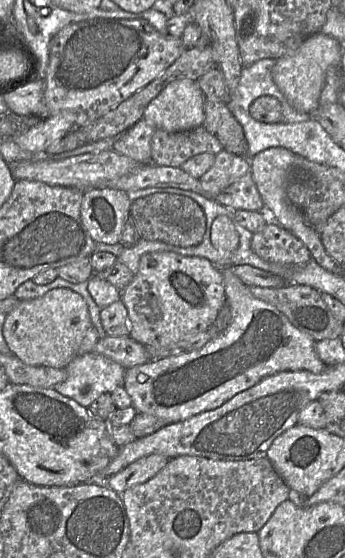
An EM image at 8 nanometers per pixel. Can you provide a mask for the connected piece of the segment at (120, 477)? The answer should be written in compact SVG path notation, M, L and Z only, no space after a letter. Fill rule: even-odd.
M160 454L142 457L110 477L105 485L122 494L125 490L153 478L168 462L169 459Z

